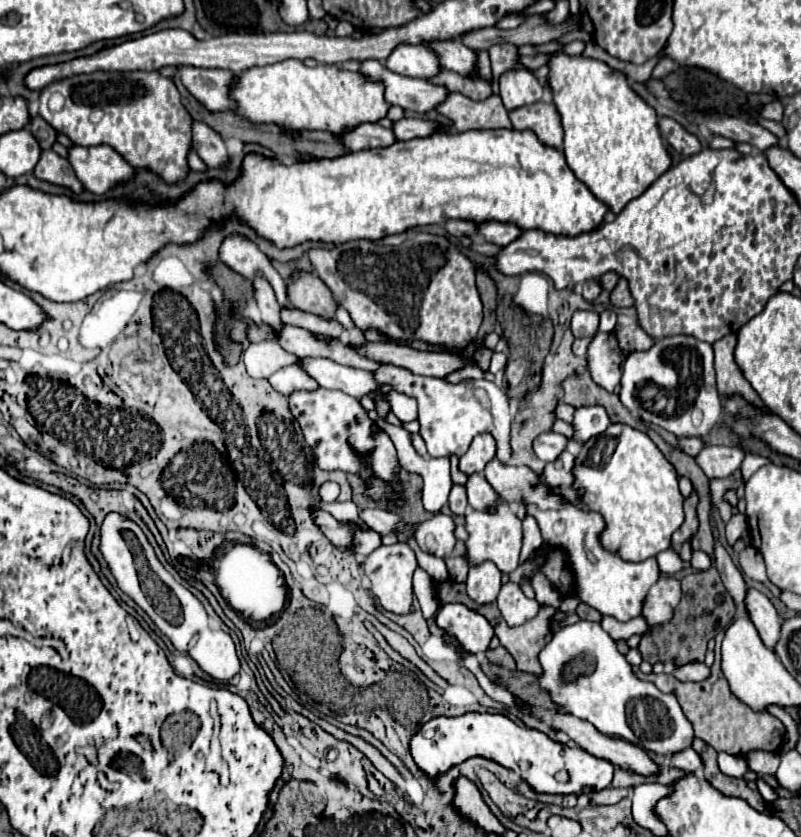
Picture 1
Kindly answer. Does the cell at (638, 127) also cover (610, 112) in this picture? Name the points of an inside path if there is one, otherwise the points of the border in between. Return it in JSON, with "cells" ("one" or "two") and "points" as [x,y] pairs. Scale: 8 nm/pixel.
{"cells":"one","points":[[624,118]]}

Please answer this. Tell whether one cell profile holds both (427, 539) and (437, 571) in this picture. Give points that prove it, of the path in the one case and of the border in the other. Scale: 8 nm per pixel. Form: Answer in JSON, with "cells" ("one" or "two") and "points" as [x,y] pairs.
{"cells":"two","points":[[410,533],[413,533],[422,551],[425,551],[426,553],[431,553],[436,557],[445,558]]}

